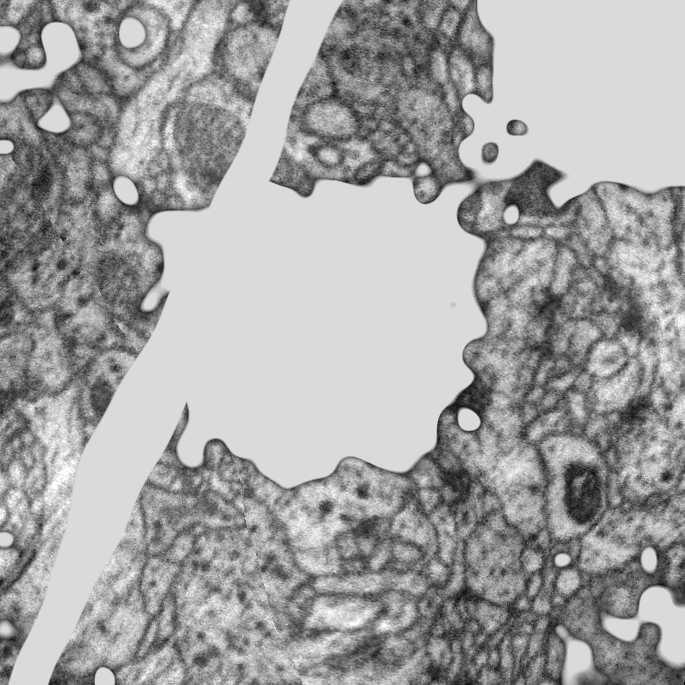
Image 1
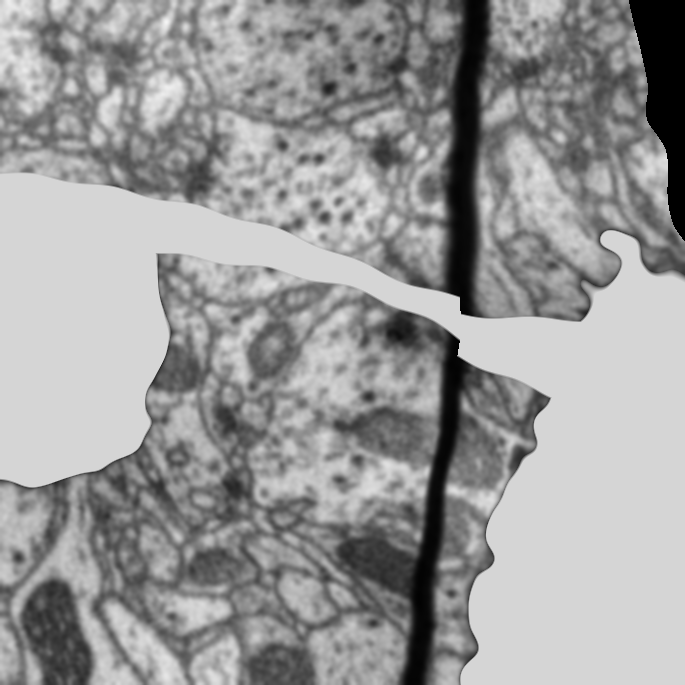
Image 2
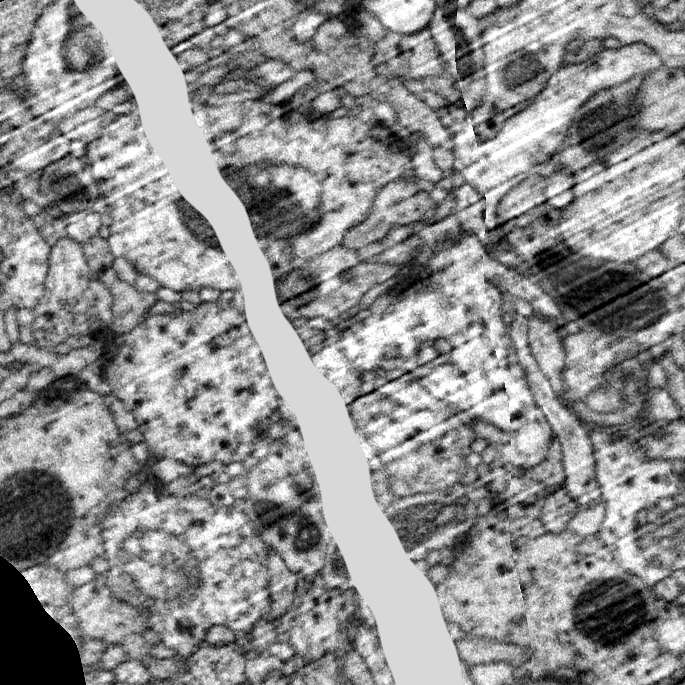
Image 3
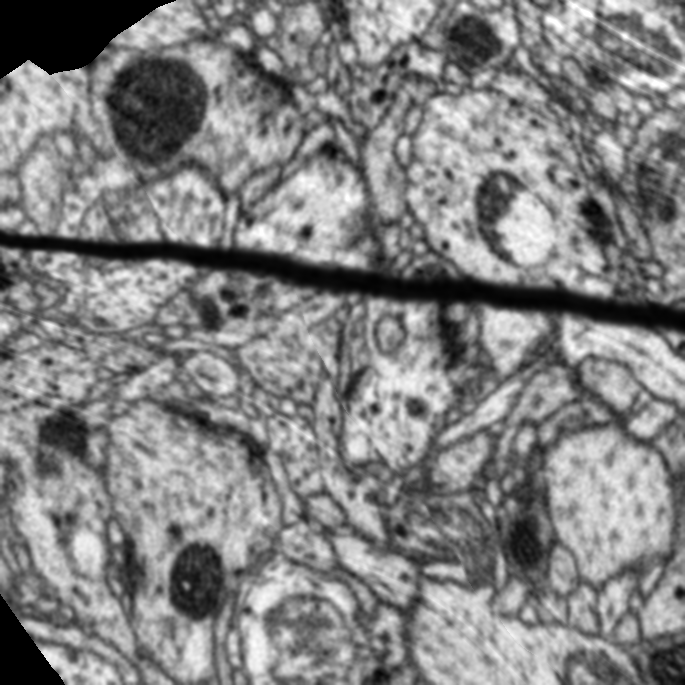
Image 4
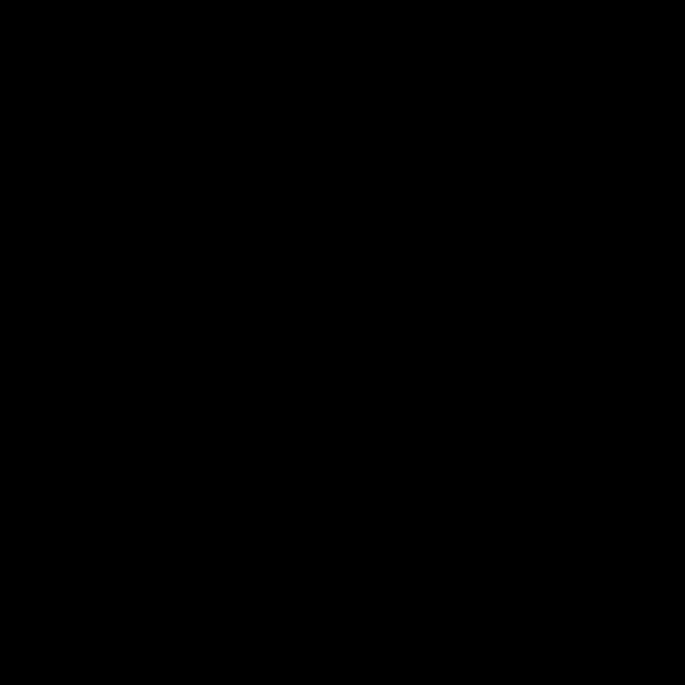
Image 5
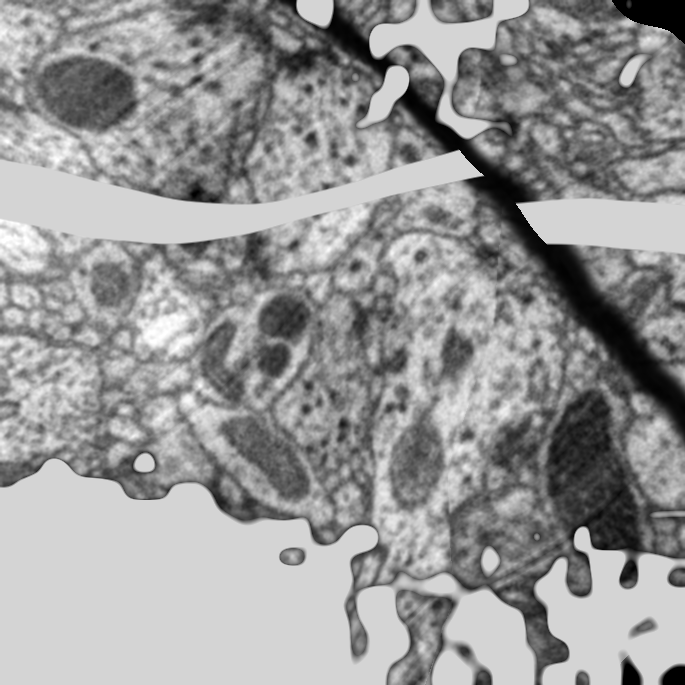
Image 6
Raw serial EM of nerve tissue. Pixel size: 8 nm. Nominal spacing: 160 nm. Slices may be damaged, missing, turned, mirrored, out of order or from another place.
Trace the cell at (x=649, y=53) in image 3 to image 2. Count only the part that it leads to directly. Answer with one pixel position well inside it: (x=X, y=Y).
(x=214, y=670)

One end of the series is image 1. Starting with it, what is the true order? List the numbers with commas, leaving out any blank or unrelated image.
1, 2, 6, 3, 4

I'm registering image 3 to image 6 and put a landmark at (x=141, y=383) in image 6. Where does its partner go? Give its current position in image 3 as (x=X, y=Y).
(x=263, y=620)

